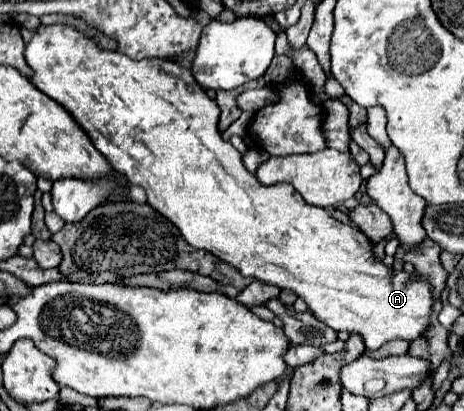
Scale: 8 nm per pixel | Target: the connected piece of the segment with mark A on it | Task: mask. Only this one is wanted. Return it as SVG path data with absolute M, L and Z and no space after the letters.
M40 25L36 35L32 37L32 41L26 45L26 61L34 69L32 83L74 115L78 125L92 139L94 147L102 155L106 155L106 159L112 163L112 167L118 173L122 173L128 179L130 185L138 185L138 187L142 187L146 191L148 205L154 207L158 213L162 213L168 221L172 221L180 229L182 237L190 245L194 245L198 249L210 251L218 259L222 259L222 261L230 263L232 267L236 267L244 277L254 277L254 279L258 279L262 283L276 285L278 289L294 291L296 297L306 301L308 311L314 313L318 321L322 321L328 327L338 329L338 331L358 333L364 339L366 349L376 351L376 349L380 349L384 343L388 343L392 339L404 339L404 341L412 343L414 339L422 337L428 331L428 327L430 327L428 319L432 315L432 305L434 305L434 293L432 293L430 281L426 277L422 277L420 273L396 271L394 267L384 265L382 259L376 259L374 243L358 229L358 225L354 225L354 221L350 221L350 217L344 211L340 211L336 207L314 207L314 205L306 203L302 199L302 195L290 183L278 183L278 185L272 185L272 187L260 185L258 179L254 177L254 173L244 169L240 151L236 151L228 141L222 139L222 135L218 131L218 117L220 117L218 103L206 95L206 91L194 81L194 77L192 77L192 73L188 69L182 69L180 65L174 65L170 61L158 61L158 59L130 61L128 57L122 57L122 53L118 53L118 51L102 51L102 49L98 49L98 45L94 41L86 39L80 31L76 31L72 27L66 27L66 25L50 25L50 27L42 27Z

